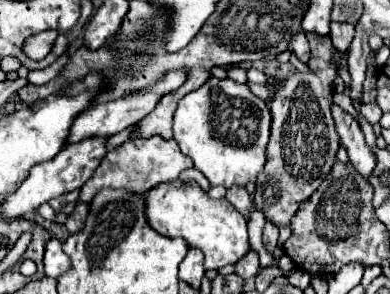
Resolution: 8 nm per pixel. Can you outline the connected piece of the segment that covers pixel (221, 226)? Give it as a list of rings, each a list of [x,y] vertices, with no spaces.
[[[163,182],[147,192],[145,216],[155,232],[163,236],[179,236],[189,246],[197,246],[205,254],[205,270],[217,270],[227,264],[235,264],[247,250],[247,222],[243,216],[223,198],[211,200],[197,184]]]

